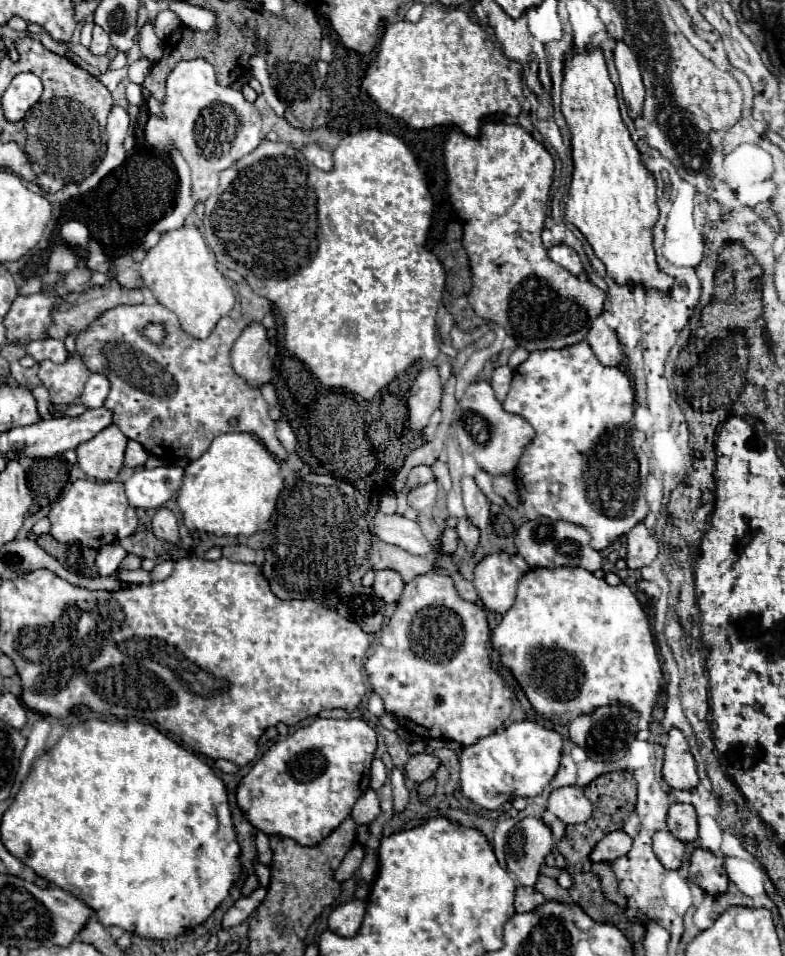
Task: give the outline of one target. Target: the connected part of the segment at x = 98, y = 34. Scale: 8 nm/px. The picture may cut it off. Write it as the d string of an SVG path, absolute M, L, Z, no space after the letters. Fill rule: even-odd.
M93 27L93 43L91 43L91 53L93 55L105 55L107 49L111 47L111 41L109 41L109 35L101 29L101 27Z

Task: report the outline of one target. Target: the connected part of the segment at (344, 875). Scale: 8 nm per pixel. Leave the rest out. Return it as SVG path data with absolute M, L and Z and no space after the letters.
M355 843L355 845L353 845L353 849L351 849L351 851L347 853L347 857L343 859L341 867L335 871L335 879L337 879L337 881L345 881L345 879L353 877L353 875L357 873L357 869L361 867L363 855L365 855L363 847L361 847L359 843Z

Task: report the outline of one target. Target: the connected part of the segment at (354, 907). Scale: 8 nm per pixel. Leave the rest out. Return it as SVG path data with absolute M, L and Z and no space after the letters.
M353 899L333 909L333 913L329 915L329 929L341 937L353 937L361 927L363 915L365 915L365 903Z

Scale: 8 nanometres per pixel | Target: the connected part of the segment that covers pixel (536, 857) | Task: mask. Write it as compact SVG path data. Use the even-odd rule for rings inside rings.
M537 817L521 819L507 839L507 869L523 887L533 887L545 855L553 849L549 827Z

